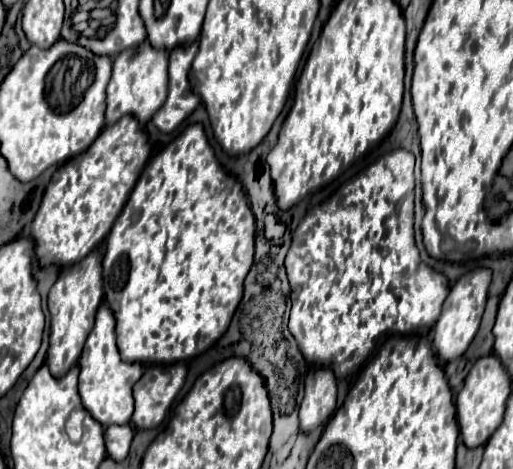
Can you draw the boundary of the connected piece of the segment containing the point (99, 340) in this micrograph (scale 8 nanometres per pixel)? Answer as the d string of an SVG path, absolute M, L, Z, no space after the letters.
M106 304L100 306L96 314L94 330L90 332L84 352L80 356L80 396L82 406L90 412L90 416L100 422L104 428L112 424L130 424L130 416L134 410L134 398L132 388L142 378L144 368L142 366L128 366L120 358L120 352L116 350L116 334L114 334L116 320L112 318L112 312Z

